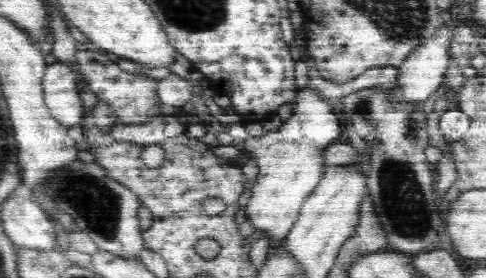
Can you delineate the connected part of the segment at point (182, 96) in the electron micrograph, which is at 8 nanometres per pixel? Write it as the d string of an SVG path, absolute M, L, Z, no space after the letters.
M170 72L167 77L158 80L156 93L162 105L171 111L190 104L192 100L193 84L176 73Z

